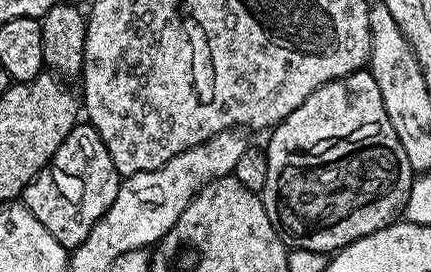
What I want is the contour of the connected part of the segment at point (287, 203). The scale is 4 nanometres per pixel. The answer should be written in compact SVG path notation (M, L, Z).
M370 69L355 70L343 78L326 82L321 88L312 92L300 106L293 108L293 112L289 112L289 116L285 116L285 120L274 127L270 134L271 139L265 142L269 160L269 176L265 179L265 188L261 192L261 197L265 204L265 212L269 212L269 220L273 228L291 250L312 250L317 255L327 256L342 250L351 242L361 240L381 228L400 221L411 195L413 171L409 164L409 156L405 156L405 148L401 148L401 140L397 140L397 132L393 132L389 112L385 112L385 100L381 100L381 88L377 88L377 80L373 80Z

